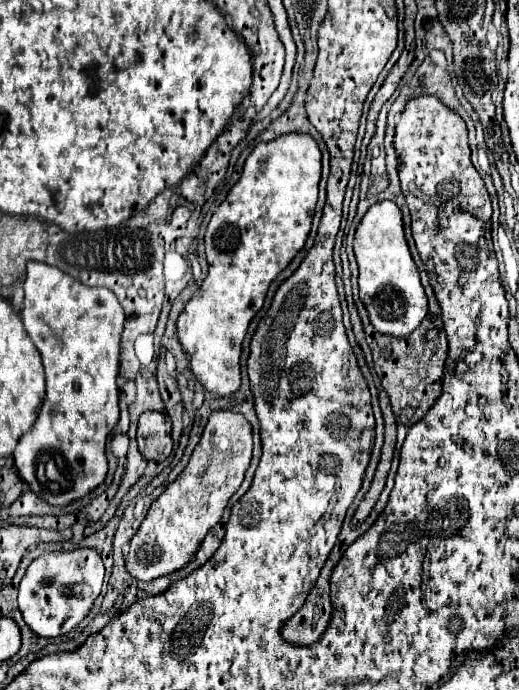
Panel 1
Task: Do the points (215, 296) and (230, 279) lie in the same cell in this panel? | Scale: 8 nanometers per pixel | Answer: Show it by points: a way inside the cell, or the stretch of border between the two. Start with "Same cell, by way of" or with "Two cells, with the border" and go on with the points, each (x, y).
Same cell, by way of (220, 287)

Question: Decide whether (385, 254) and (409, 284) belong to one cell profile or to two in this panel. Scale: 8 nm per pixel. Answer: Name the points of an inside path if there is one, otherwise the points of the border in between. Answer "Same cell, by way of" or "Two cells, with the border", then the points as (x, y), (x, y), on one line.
Same cell, by way of (403, 278)

